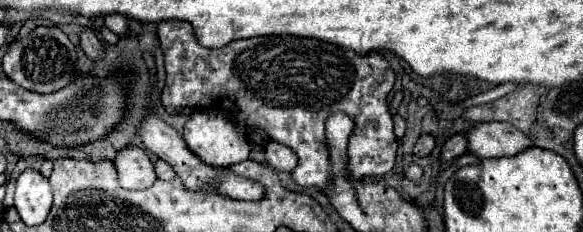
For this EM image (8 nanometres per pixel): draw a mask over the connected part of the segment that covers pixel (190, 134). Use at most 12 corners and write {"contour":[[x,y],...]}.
{"contour":[[195,112],[183,140],[203,164],[249,158],[249,140],[213,112]]}

